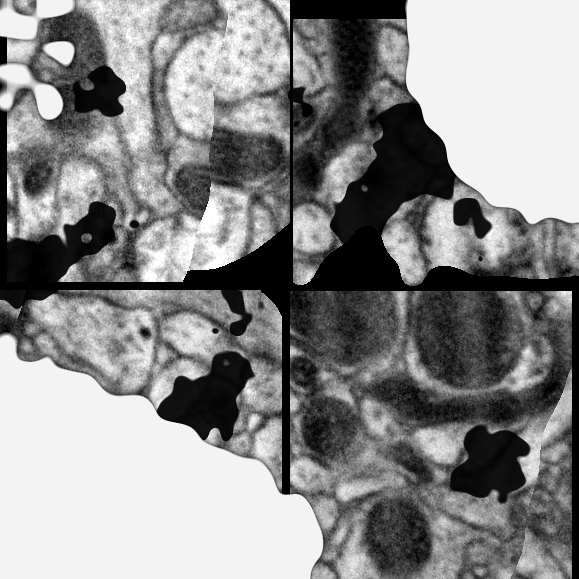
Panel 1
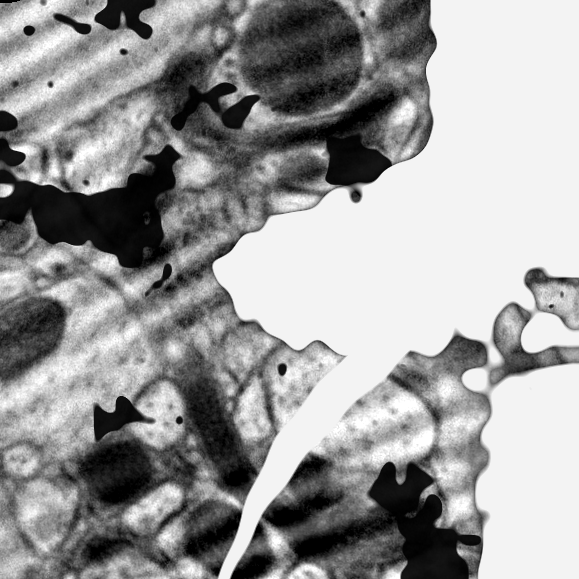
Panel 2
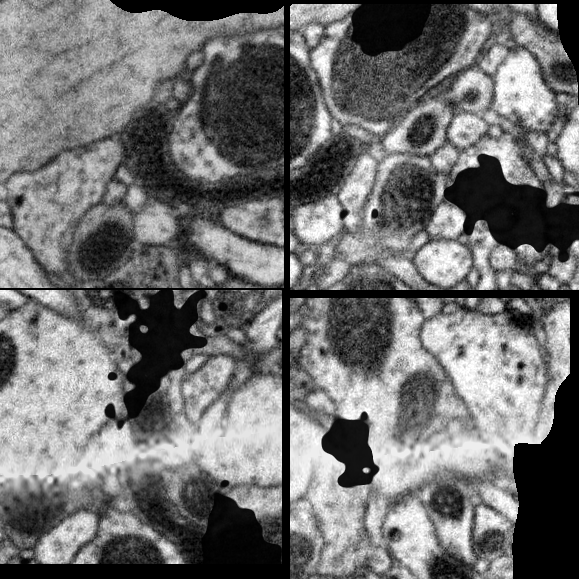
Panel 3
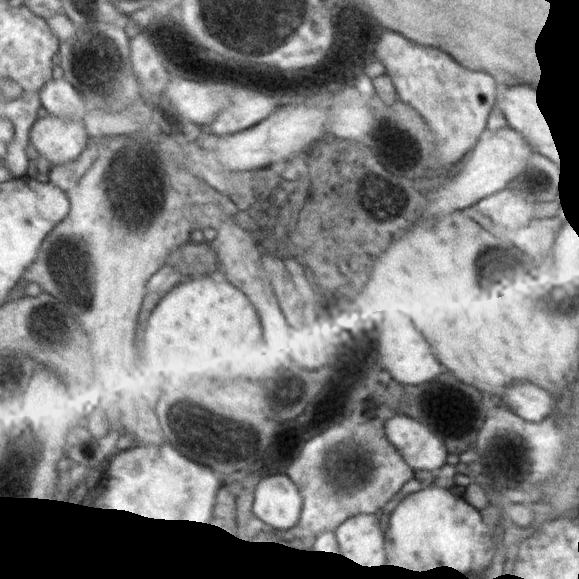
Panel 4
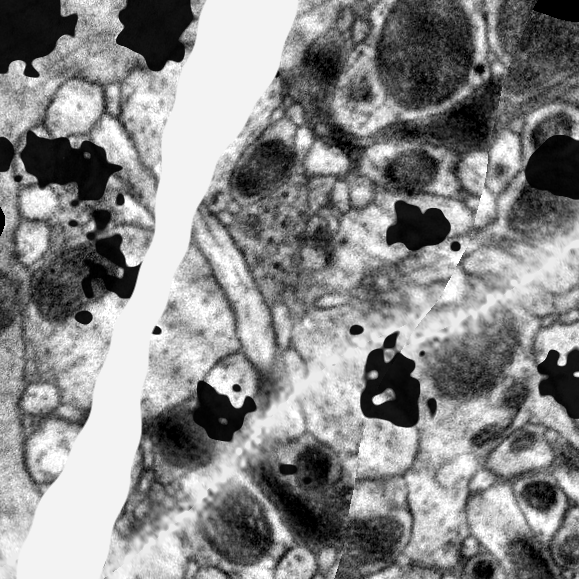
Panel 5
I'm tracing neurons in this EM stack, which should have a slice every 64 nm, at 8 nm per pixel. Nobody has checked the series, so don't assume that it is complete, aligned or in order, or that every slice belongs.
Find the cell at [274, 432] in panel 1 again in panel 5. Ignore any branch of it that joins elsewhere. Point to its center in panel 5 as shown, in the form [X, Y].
[32, 237]

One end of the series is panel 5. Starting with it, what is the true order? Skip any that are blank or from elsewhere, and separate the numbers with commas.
5, 2, 3, 4, 1

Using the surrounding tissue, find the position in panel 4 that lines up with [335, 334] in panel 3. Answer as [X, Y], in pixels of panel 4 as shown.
[154, 208]

